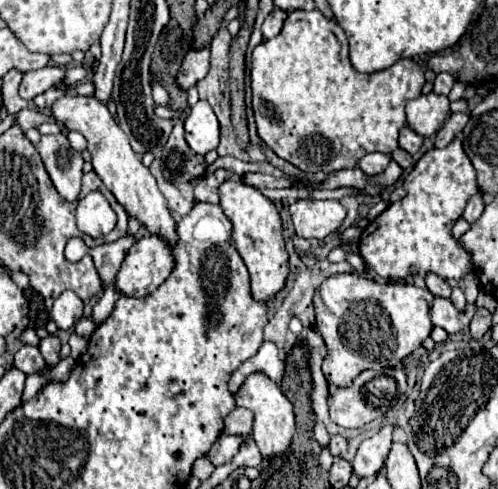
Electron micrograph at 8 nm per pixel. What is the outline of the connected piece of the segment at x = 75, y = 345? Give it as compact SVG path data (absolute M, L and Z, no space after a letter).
M74 333L70 335L70 341L68 341L68 343L70 343L70 347L72 347L72 357L74 357L74 359L78 359L78 357L86 351L86 347L88 347L88 341L86 341L84 337L74 335Z

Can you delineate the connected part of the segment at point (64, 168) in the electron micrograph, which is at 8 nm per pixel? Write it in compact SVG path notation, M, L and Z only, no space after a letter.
M64 133L42 135L36 149L44 161L44 167L56 191L66 201L78 199L84 161L82 161L82 155L70 147L68 137Z

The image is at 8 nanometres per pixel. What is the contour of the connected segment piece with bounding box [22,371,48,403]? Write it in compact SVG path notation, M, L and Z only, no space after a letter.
M46 371L28 375L28 377L26 377L26 385L24 385L24 393L22 393L22 403L24 403L24 401L30 401L46 383L48 383L48 381L46 381Z

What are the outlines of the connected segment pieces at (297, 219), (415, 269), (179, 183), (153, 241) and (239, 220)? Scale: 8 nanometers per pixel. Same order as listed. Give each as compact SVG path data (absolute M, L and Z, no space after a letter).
M308 199L292 203L290 215L298 237L322 241L342 225L346 209L338 201Z
M456 137L444 149L434 147L430 151L426 151L418 159L418 163L414 165L414 169L404 177L402 185L406 189L406 197L396 201L396 203L390 203L388 209L374 219L374 225L368 223L368 227L360 235L358 251L360 251L362 259L364 259L364 263L368 267L372 267L384 279L404 279L404 277L410 277L410 275L426 277L428 271L436 273L438 277L442 277L446 281L458 281L458 279L466 277L472 271L472 259L458 245L458 241L450 235L452 225L464 213L468 197L472 197L472 193L478 193L476 169L472 167L468 155L464 153L462 141Z
M178 121L162 149L162 173L166 181L180 189L188 189L194 179L206 173L208 163L202 155L192 153L188 143L184 141L184 125Z
M146 235L128 249L112 287L120 295L146 297L168 279L172 267L172 249L160 237Z
M228 179L220 185L220 207L234 225L232 243L248 267L252 297L256 301L274 299L284 287L288 275L288 253L282 239L282 221L274 203L258 189Z

